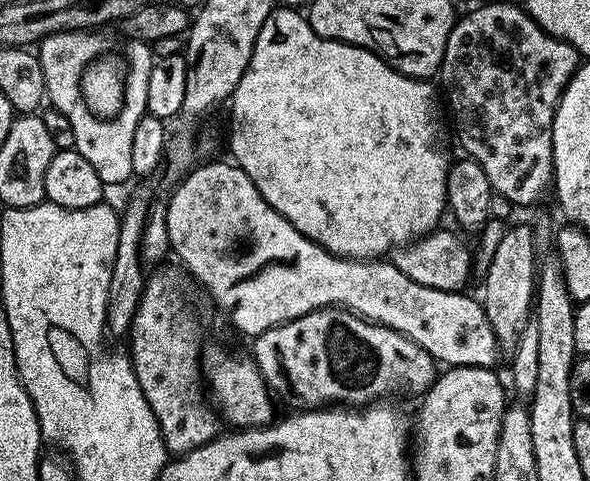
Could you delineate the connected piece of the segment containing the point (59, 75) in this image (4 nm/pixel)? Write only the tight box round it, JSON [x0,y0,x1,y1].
[39,29,155,188]

